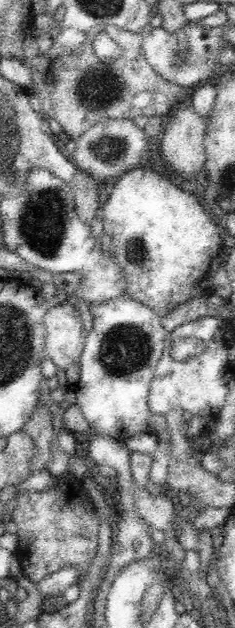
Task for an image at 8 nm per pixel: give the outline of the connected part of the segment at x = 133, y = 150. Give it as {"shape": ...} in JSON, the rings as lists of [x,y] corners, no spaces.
{"shape":[[[122,118],[96,122],[96,125],[90,126],[84,134],[76,138],[75,143],[73,162],[78,169],[88,173],[97,182],[111,177],[118,179],[122,174],[133,170],[134,166],[140,164],[148,145],[143,129],[135,125],[133,120]]]}

